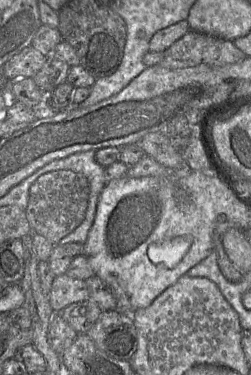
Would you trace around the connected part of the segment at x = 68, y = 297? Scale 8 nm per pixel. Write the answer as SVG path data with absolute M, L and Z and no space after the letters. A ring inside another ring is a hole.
M66 273L55 276L49 294L49 303L55 313L68 305L89 300L89 290L85 280L69 277Z

